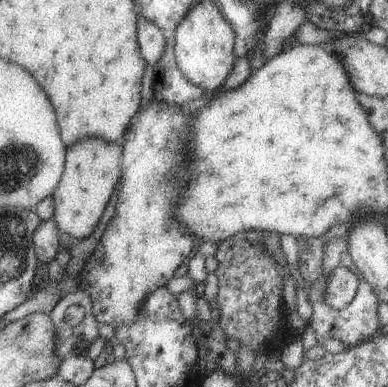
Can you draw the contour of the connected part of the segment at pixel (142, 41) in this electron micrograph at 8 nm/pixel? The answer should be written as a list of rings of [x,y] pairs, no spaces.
[[[138,17],[138,43],[146,63],[156,66],[162,61],[164,48],[167,46],[164,30],[145,17]]]

